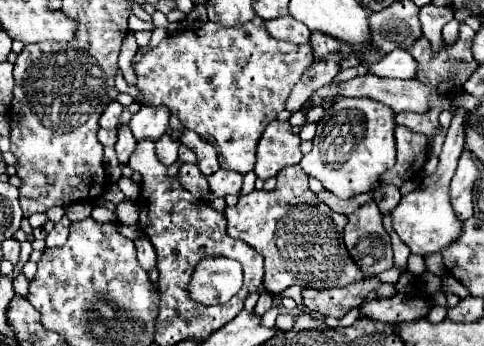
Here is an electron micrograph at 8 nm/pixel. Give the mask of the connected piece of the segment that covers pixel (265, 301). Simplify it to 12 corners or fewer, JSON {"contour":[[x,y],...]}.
{"contour":[[260,290],[254,312],[264,316],[272,308],[272,294]]}

